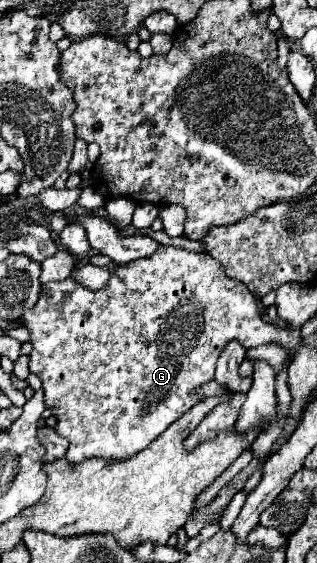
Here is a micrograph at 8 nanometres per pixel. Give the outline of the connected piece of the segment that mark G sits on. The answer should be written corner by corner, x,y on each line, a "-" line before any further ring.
160,245
154,255
148,259
138,259
138,261
130,261
126,265
118,265
114,275
110,275
106,287
102,287
98,291
86,289
72,277
68,277
66,281
52,281
52,283
42,285
38,303
32,309
26,309
26,313
22,315
22,323
28,329
30,343
34,347
30,353
30,371
40,375
40,379
44,383
42,389
46,393
46,405
48,405
48,409
54,409
54,415
60,419
56,425
56,433
60,433
62,437
66,437
70,441
66,459
72,465
78,465
80,461
90,459
90,457
126,459
126,457
142,451
144,447
148,447
160,433
164,433
176,419
180,419
186,411
190,411
200,401
200,387
202,387
202,383
214,379
216,361
230,341
238,341
246,349
278,341
288,351
298,351
298,333
300,333
300,329
294,329
294,331
280,329
276,325
268,325
266,321
262,321
258,301
252,295
252,291
242,281
230,279
224,273
224,267
214,257
210,257
208,253
196,253
196,251
188,251
188,249
170,245

